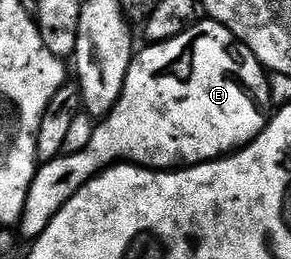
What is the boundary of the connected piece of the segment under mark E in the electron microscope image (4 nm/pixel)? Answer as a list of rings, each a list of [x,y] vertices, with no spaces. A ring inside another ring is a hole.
[[[205,19],[199,21],[194,27],[190,27],[190,31],[186,31],[174,39],[170,39],[169,41],[158,41],[144,48],[148,49],[142,50],[141,53],[139,50],[139,52],[133,56],[132,66],[128,68],[128,74],[124,80],[122,95],[118,99],[118,103],[113,107],[111,113],[97,124],[94,135],[90,135],[90,143],[87,147],[77,153],[64,153],[61,156],[55,157],[52,161],[43,162],[43,164],[37,168],[34,179],[30,183],[30,191],[26,195],[26,207],[22,211],[22,215],[18,222],[19,236],[23,238],[23,240],[25,237],[25,242],[31,243],[35,241],[37,237],[40,237],[42,231],[46,231],[46,227],[50,227],[50,223],[54,219],[56,212],[58,212],[85,183],[97,177],[99,173],[104,172],[104,170],[112,168],[112,166],[117,163],[131,163],[140,166],[142,169],[155,169],[157,171],[175,171],[181,167],[190,165],[203,165],[210,161],[218,161],[222,157],[227,157],[235,153],[237,149],[244,148],[245,145],[253,141],[261,131],[267,127],[270,114],[274,109],[269,74],[266,72],[264,66],[261,65],[260,60],[252,54],[250,47],[248,45],[243,45],[243,43],[224,25],[220,25],[211,19]]]

